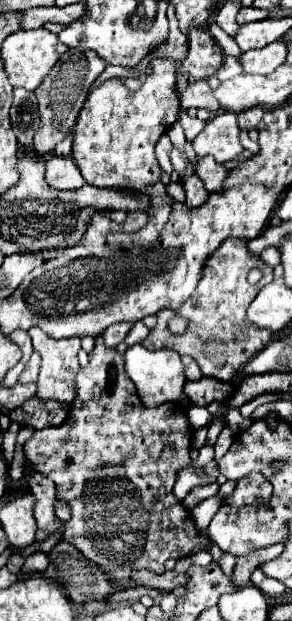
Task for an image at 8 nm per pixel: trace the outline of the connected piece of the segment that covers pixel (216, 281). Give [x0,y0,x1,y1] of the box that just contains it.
[142,237,272,381]

